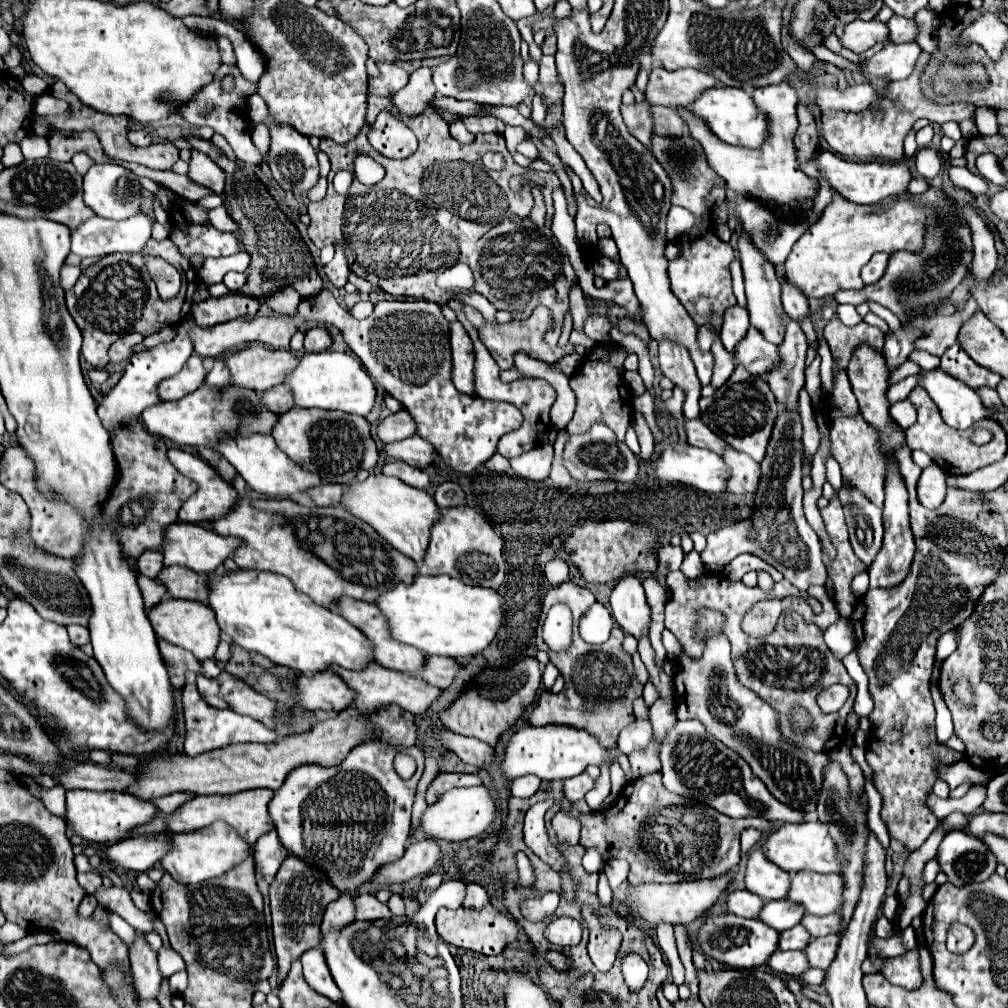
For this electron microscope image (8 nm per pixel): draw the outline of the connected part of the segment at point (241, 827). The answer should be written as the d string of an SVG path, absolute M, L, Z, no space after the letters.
M256 788L256 790L244 790L238 794L228 794L228 796L196 796L194 800L182 804L174 814L170 814L168 820L168 830L170 832L192 832L196 828L206 828L216 820L224 820L230 824L240 836L252 846L262 834L274 830L272 818L268 814L268 802L272 800L274 792L268 788Z

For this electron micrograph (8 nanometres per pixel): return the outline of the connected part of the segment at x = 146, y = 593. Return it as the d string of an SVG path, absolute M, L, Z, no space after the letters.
M142 576L140 588L142 588L142 596L144 596L144 606L146 606L146 610L154 608L162 598L166 598L166 588L164 588L164 584L160 584L160 582L156 582L156 580L150 580L150 578L146 578L146 576Z

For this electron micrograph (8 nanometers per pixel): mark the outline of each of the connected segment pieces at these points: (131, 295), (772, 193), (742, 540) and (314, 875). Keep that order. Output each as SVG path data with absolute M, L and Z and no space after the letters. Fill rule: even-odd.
M150 240L144 252L138 254L118 252L118 254L104 256L100 262L92 264L86 272L82 272L76 286L66 292L68 312L72 314L84 336L84 344L82 344L84 360L94 368L106 368L108 348L120 336L130 332L140 332L142 336L150 336L152 332L160 332L164 326L180 324L190 314L194 290L196 290L196 270L188 264L188 260L180 256L178 248L170 240L164 240L160 244ZM148 254L164 258L180 272L182 288L176 298L164 302L158 296L156 286L144 266L144 256Z
M780 82L780 84L756 88L752 96L754 96L756 104L762 108L762 112L766 112L770 118L770 138L758 150L750 150L750 148L742 148L742 146L728 146L728 144L720 142L714 132L710 132L708 124L704 124L700 118L692 116L690 110L678 108L678 112L680 112L680 118L688 126L690 138L700 142L700 146L706 152L708 164L712 164L712 170L726 182L726 188L730 188L732 192L746 196L746 198L752 196L752 198L788 214L790 210L800 208L800 206L796 206L796 202L816 198L816 194L818 194L816 180L812 180L812 176L806 176L798 168L800 164L798 164L796 146L794 146L794 134L798 130L796 90L788 82Z
M780 414L768 444L766 458L762 460L762 480L756 492L756 510L748 520L736 522L708 534L708 546L700 554L702 562L712 566L726 566L742 552L750 552L768 560L778 572L784 574L796 588L808 590L812 584L826 586L826 564L822 546L816 532L804 518L802 510L802 422L796 414Z
M288 856L274 882L270 884L270 908L272 908L272 936L274 936L274 948L278 958L278 988L288 974L288 968L294 960L298 960L308 948L320 946L320 922L324 916L326 906L332 900L338 900L340 892L328 882L324 874L318 870L312 870L302 860L296 860L294 856Z

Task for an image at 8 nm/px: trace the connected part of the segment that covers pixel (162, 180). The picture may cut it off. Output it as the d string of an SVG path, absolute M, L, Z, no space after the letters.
M128 164L128 168L130 168L132 172L136 172L138 176L146 176L146 178L158 182L158 184L168 186L174 194L178 194L178 196L182 196L182 198L188 198L188 200L192 200L192 202L196 202L196 200L200 200L200 198L212 194L208 188L204 188L204 186L196 184L194 180L190 180L190 176L180 176L180 174L174 174L174 172L170 172L170 170L166 170L166 172L150 170L150 168L140 166L140 164Z

